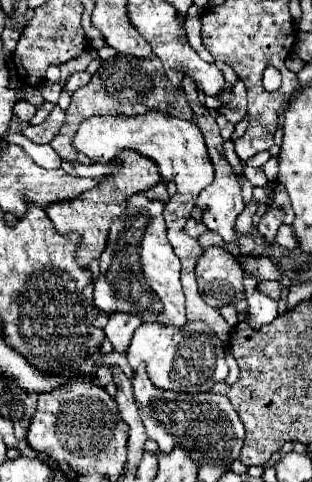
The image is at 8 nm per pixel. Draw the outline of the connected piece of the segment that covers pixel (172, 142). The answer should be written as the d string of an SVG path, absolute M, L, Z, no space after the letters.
M152 111L146 115L138 115L138 117L126 117L126 115L104 115L102 117L102 115L96 115L96 117L86 119L80 125L80 129L74 137L74 147L76 147L76 151L88 155L96 163L112 161L112 157L116 153L120 153L122 149L140 151L142 155L154 159L154 163L160 169L160 175L166 181L176 183L178 193L174 197L170 197L170 201L166 203L164 219L168 225L168 237L170 237L170 243L174 247L174 253L182 261L180 279L182 279L182 287L184 287L184 295L186 295L186 317L188 317L188 321L206 321L214 329L218 339L228 343L232 327L226 323L226 319L220 315L220 311L206 305L198 293L194 267L196 267L196 261L202 257L204 249L200 247L200 243L194 243L194 237L188 237L184 233L184 225L190 219L196 197L200 195L200 191L204 187L208 187L214 181L212 161L208 157L200 129L192 121L184 121L184 119L178 119L178 117L160 113L160 111Z

